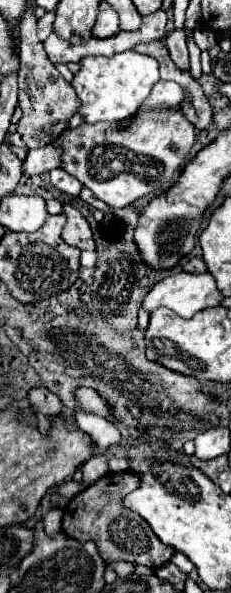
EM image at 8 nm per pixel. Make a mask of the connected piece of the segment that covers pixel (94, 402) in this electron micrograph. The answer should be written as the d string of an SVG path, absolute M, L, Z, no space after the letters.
M79 388L77 390L77 400L79 400L79 406L87 412L93 412L93 414L99 414L99 416L109 416L109 406L107 402L103 402L103 398L99 398L95 394L95 390L87 390L87 388Z

